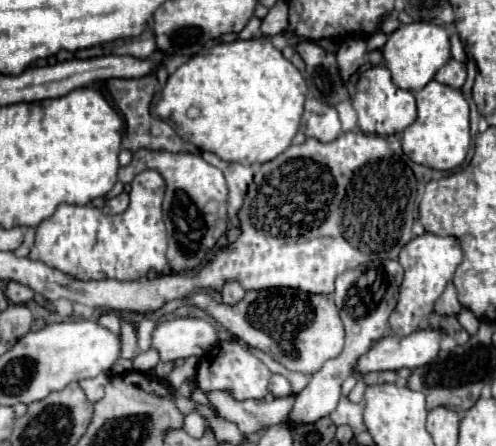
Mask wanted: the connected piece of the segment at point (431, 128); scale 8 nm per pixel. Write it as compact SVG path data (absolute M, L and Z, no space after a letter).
M430 81L422 91L414 93L418 105L416 121L402 133L402 149L414 161L430 169L452 171L460 167L470 149L470 119L468 101L458 89Z

